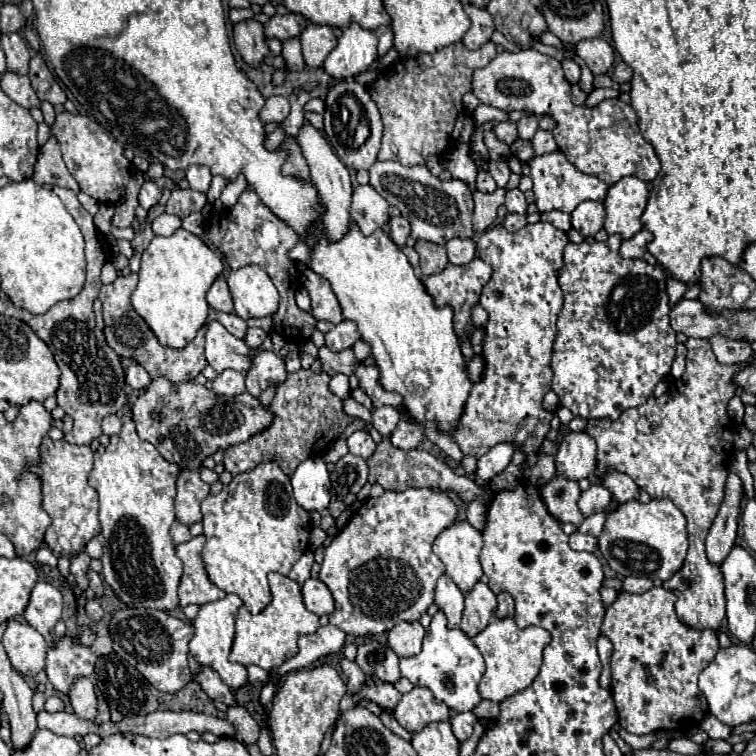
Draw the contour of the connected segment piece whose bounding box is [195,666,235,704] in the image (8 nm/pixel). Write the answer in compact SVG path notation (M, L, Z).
M201 666L201 670L199 670L199 674L195 676L195 680L201 684L203 692L205 692L209 698L221 700L221 702L225 702L225 704L233 704L233 702L235 702L235 698L233 698L233 694L231 694L231 688L221 682L219 674L217 674L213 668Z

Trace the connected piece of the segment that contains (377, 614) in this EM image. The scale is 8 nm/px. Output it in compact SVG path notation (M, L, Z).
M407 488L405 492L383 492L379 498L369 498L351 516L349 524L333 538L325 548L319 578L327 584L335 598L335 610L329 614L329 622L353 636L379 634L391 630L397 622L415 622L433 604L433 592L437 578L445 572L443 562L431 552L433 540L443 532L457 516L453 500L439 490Z

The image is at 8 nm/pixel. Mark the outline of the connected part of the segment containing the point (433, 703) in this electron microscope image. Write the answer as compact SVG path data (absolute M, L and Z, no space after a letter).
M413 688L403 694L393 716L411 734L421 732L431 722L447 722L451 718L449 706L435 700L429 688Z

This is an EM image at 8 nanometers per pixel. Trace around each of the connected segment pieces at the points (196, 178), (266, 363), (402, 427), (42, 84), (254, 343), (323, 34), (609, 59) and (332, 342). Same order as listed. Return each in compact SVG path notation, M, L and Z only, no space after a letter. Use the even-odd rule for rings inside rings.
M189 166L185 172L189 186L197 192L207 192L211 184L211 170L209 166Z
M261 350L253 358L253 364L245 374L247 392L253 396L259 396L267 386L281 384L285 380L285 376L287 376L287 370L285 370L283 358L277 356L275 352Z
M399 420L395 432L391 434L391 442L401 450L413 450L421 444L421 440L423 440L421 426L407 420Z
M35 54L31 58L29 80L31 80L31 86L37 92L39 100L47 100L51 104L63 104L67 100L63 88L57 84L55 76L51 74L51 70L47 68L45 60L39 54Z
M249 328L247 336L245 336L245 342L247 342L249 348L261 348L265 338L267 338L265 330L261 330L261 328Z
M313 22L307 24L307 28L301 32L299 40L303 46L303 58L305 58L307 66L313 66L313 68L321 68L325 58L329 56L329 52L337 46L337 38L335 38L331 26L321 26L321 24L313 24Z
M591 38L591 40L581 40L577 46L577 56L589 66L593 76L607 74L613 66L613 48L603 40L603 38Z
M343 320L325 334L325 346L331 352L341 352L341 350L351 348L355 344L355 340L359 340L359 338L361 338L361 334L357 332L357 324L353 324L351 320Z

